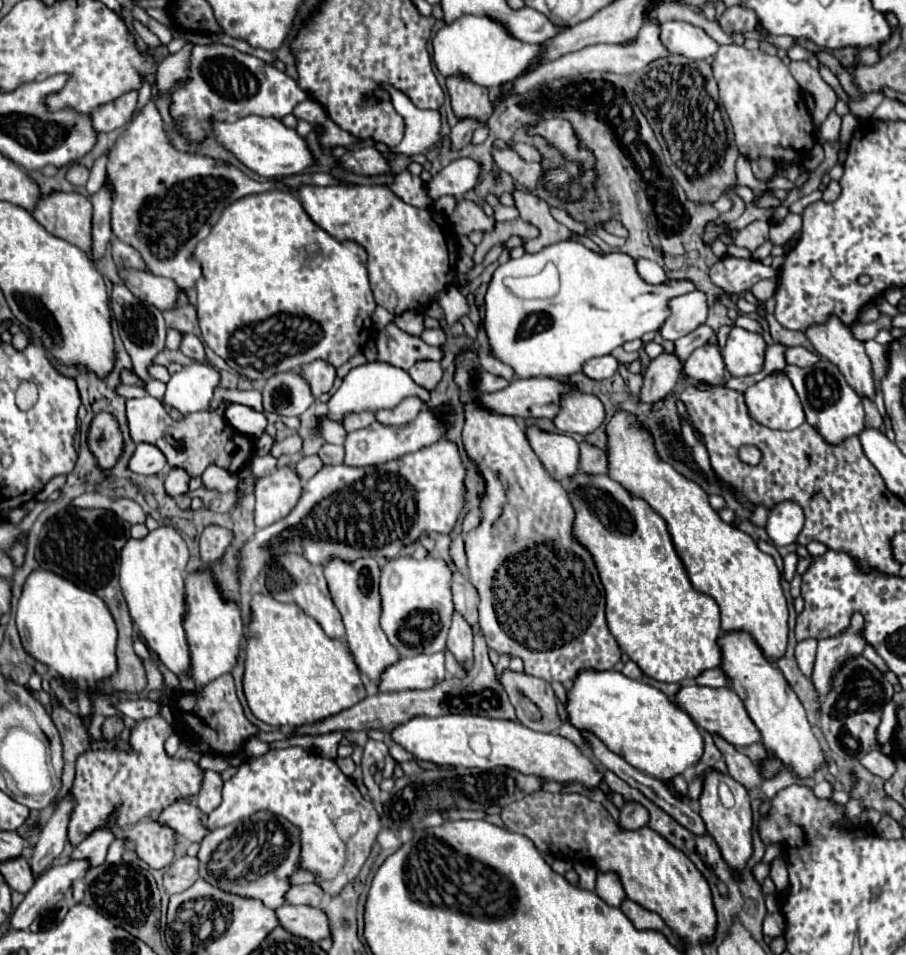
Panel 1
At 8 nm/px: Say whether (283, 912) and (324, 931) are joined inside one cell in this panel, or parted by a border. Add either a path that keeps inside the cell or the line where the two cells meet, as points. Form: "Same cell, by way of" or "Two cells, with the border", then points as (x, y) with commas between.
Same cell, by way of (290, 925)

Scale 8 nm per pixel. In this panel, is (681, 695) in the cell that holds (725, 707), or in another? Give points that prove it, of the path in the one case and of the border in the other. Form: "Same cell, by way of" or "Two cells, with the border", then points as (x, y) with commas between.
Same cell, by way of (707, 708)

